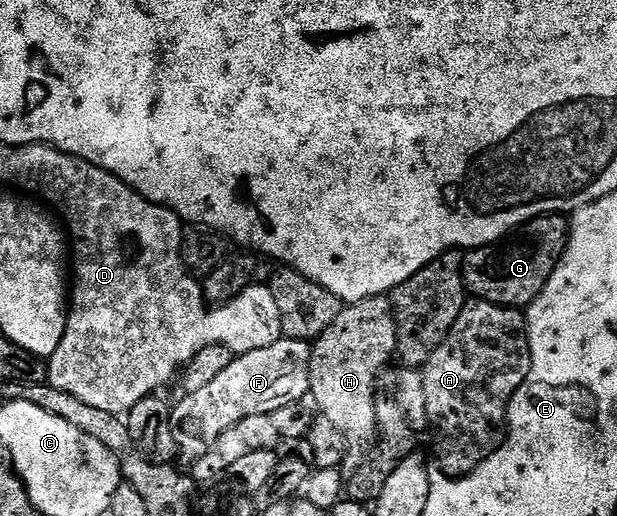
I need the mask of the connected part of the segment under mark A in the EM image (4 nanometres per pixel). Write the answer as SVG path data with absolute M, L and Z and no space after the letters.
M465 301L448 338L422 367L439 473L464 478L500 447L506 437L508 405L526 380L531 363L526 318L519 309Z

